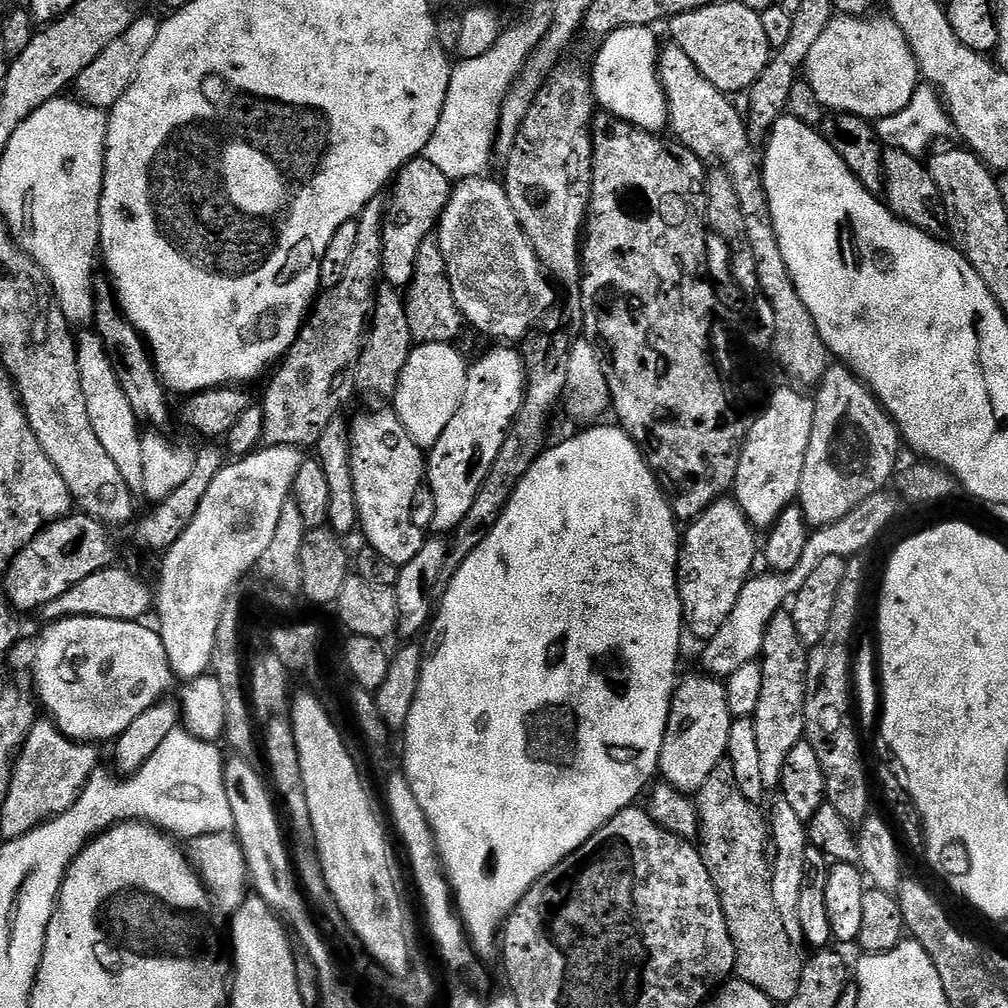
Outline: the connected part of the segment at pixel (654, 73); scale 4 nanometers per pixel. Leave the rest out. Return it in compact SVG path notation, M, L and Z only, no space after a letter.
M630 26L614 30L604 43L599 45L596 56L596 65L591 65L590 75L592 77L592 92L596 96L597 105L607 110L615 119L624 120L633 128L641 128L643 132L660 134L669 127L668 123L668 99L664 96L664 87L660 84L661 41L656 41L656 36L651 27Z

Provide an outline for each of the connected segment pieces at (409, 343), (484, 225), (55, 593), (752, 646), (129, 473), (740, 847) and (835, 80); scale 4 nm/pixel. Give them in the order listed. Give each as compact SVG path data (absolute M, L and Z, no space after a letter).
M391 286L379 289L376 309L372 311L372 323L364 342L364 353L360 355L360 364L356 367L356 382L361 393L373 392L376 396L388 398L396 395L402 366L406 366L406 358L410 358L414 347L404 302L405 297L397 289Z
M484 176L459 181L452 189L452 197L438 225L438 243L448 266L454 298L465 321L488 336L497 336L500 342L523 341L532 328L556 304L553 281L547 280L545 269L530 238L524 233L518 218L510 206L510 198L504 192L503 183Z
M69 514L48 524L11 561L12 577L8 580L7 595L21 613L32 612L35 608L36 611L42 610L50 602L62 598L62 594L78 586L78 582L104 568L113 567L115 560L112 559L116 556L113 529L96 516L76 515Z
M875 492L870 498L866 498L866 502L862 502L854 511L846 514L846 518L825 528L815 529L806 542L802 562L798 562L794 570L767 574L768 576L756 574L749 578L746 586L742 586L742 594L738 594L738 602L734 602L734 610L730 610L730 618L726 618L722 630L718 630L718 634L714 634L711 640L703 645L703 671L717 678L727 678L734 674L734 670L738 670L738 666L753 663L763 653L764 635L770 622L776 617L776 613L795 597L797 590L806 582L806 578L814 574L818 562L822 562L822 558L827 556L853 558L852 556L858 555L859 552L866 551L871 544L875 545L878 540L875 533L892 515L892 510L892 499Z
M92 330L84 337L81 335L76 345L76 361L83 393L86 394L87 410L99 441L102 446L106 446L107 453L117 463L127 484L134 490L141 489L145 485L145 462L142 455L144 434L143 431L140 432L142 424L121 386L116 365L105 348L104 339Z
M725 758L718 762L718 766L714 766L710 778L706 778L698 793L698 844L702 849L704 865L708 867L708 873L716 883L728 929L736 947L735 975L750 986L762 990L762 994L772 999L773 1005L786 1006L790 998L798 994L806 956L805 953L800 953L799 946L792 941L792 936L784 925L784 916L780 913L783 912L781 905L776 903L772 893L770 820L760 810L760 804L751 804L746 794L742 794L734 766Z
M837 15L830 26L822 30L822 38L814 42L814 50L810 50L806 65L806 79L814 94L818 94L818 102L822 102L825 110L833 113L849 112L851 116L861 116L863 120L877 122L888 115L898 114L914 97L921 79L920 68L906 42L904 31L892 21L891 15L876 15Z

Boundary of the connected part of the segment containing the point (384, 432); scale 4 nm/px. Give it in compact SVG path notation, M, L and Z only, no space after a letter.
M391 407L380 408L377 412L364 412L355 421L351 421L352 429L352 473L354 474L354 490L356 491L356 508L360 512L359 527L364 528L367 547L373 548L378 555L401 566L410 562L418 550L422 550L426 533L416 525L416 516L412 507L416 504L416 495L420 492L420 484L426 480L425 453L410 438L406 426L398 418Z

